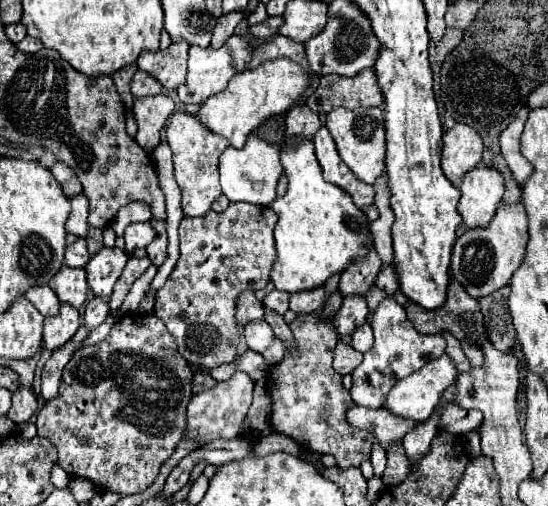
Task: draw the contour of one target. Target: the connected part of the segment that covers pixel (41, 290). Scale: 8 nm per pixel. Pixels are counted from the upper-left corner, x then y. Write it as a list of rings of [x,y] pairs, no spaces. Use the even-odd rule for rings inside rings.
[[[48,285],[30,287],[30,289],[26,291],[26,299],[28,299],[44,317],[58,313],[60,301],[58,301],[58,297],[52,293],[52,289],[50,289]]]

